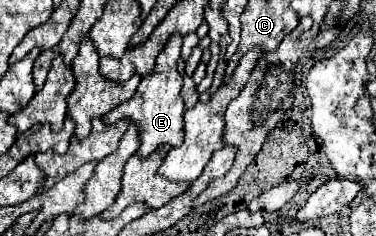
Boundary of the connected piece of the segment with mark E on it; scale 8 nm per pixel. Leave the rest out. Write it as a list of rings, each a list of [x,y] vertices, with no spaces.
[[[172,34],[170,42],[166,42],[164,50],[156,58],[154,70],[146,78],[142,78],[142,82],[138,84],[134,98],[122,102],[122,106],[116,106],[114,110],[110,110],[104,116],[106,124],[114,124],[126,116],[134,124],[138,124],[138,128],[140,128],[140,150],[138,150],[138,154],[142,158],[150,156],[162,144],[170,144],[170,146],[182,144],[182,138],[184,138],[184,130],[182,130],[182,126],[184,126],[184,120],[182,120],[184,102],[180,96],[182,76],[176,70],[176,60],[180,58],[180,48],[182,48],[182,34]]]

